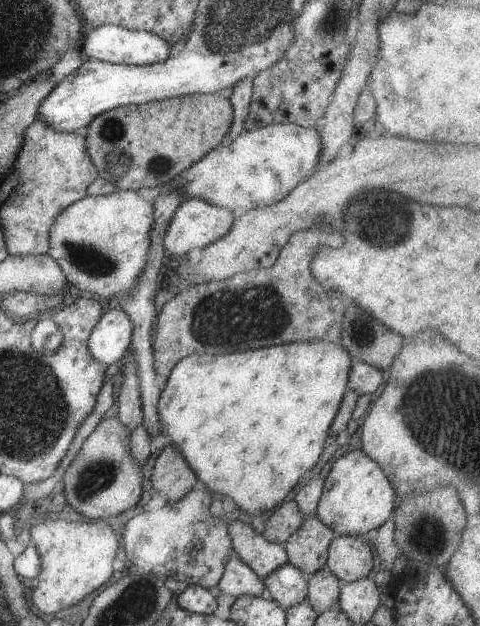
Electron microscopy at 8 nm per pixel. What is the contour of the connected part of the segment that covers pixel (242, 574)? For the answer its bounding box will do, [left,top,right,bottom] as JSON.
[216,556,264,598]

